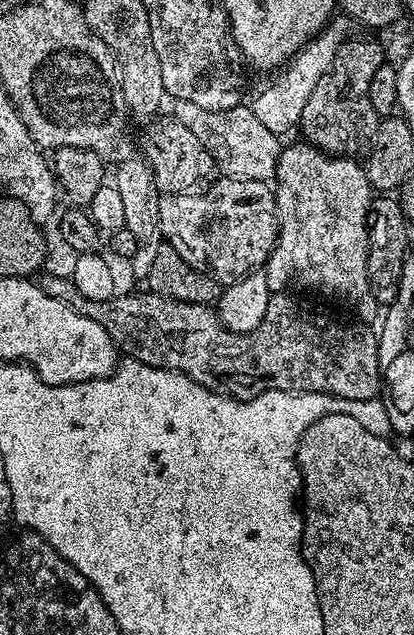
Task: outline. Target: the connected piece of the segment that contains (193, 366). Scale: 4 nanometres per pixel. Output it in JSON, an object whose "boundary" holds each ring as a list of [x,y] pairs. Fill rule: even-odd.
{"boundary":[[[49,275],[45,280],[40,280],[39,285],[51,297],[66,300],[79,313],[91,317],[91,321],[99,321],[99,325],[111,333],[118,348],[128,358],[183,373],[208,391],[219,391],[235,399],[254,399],[264,391],[321,391],[324,395],[334,395],[340,399],[363,401],[377,399],[383,387],[377,348],[378,332],[368,323],[344,323],[331,315],[325,318],[311,313],[301,308],[297,300],[300,298],[293,293],[270,294],[267,313],[258,327],[247,333],[235,333],[222,325],[220,314],[212,306],[184,303],[148,289],[142,290],[142,295],[118,293],[107,301],[91,301],[74,289],[66,276],[64,279],[61,275]]]}

